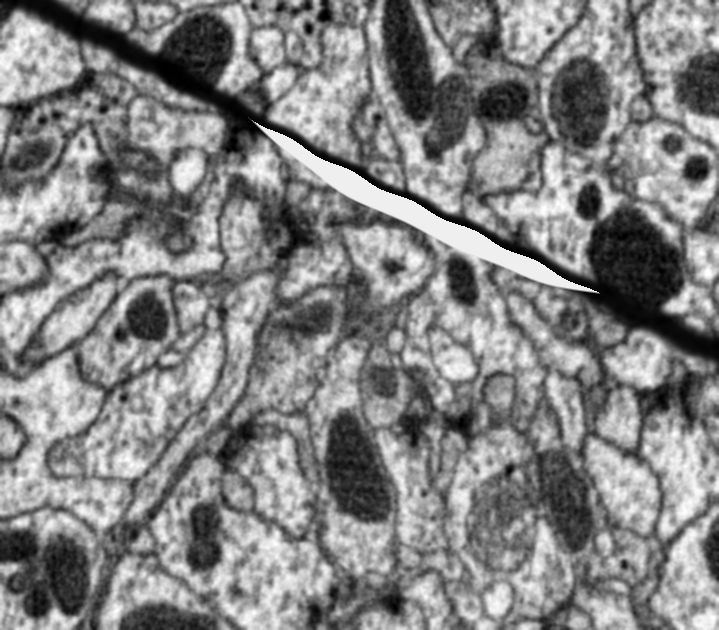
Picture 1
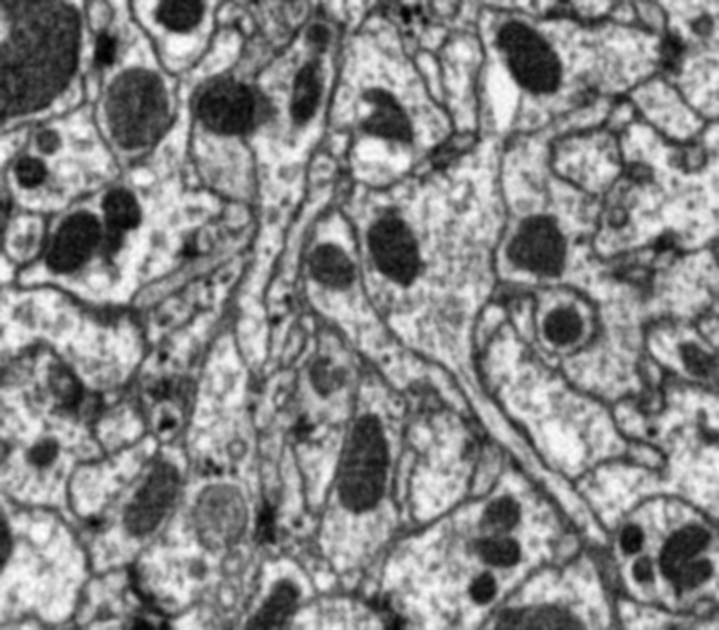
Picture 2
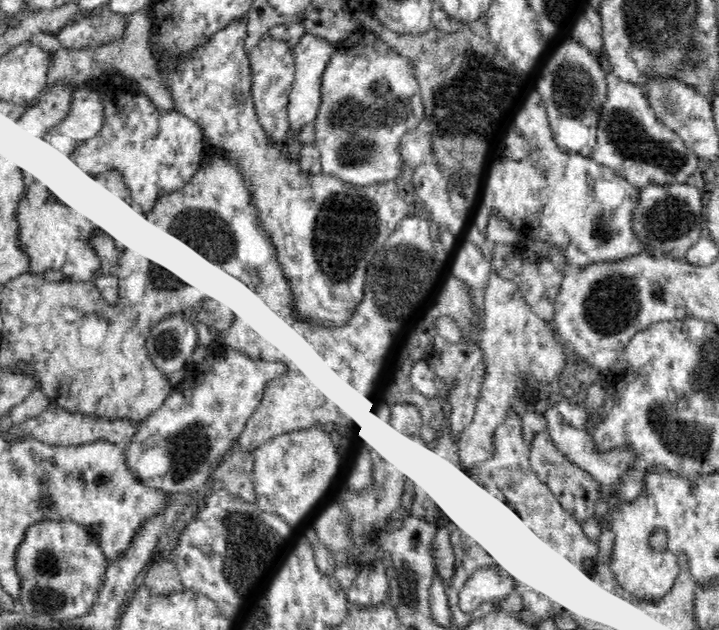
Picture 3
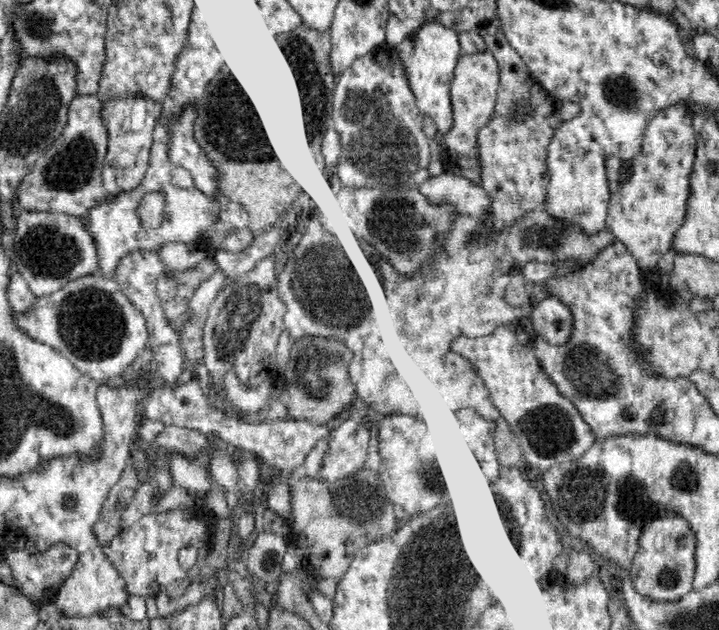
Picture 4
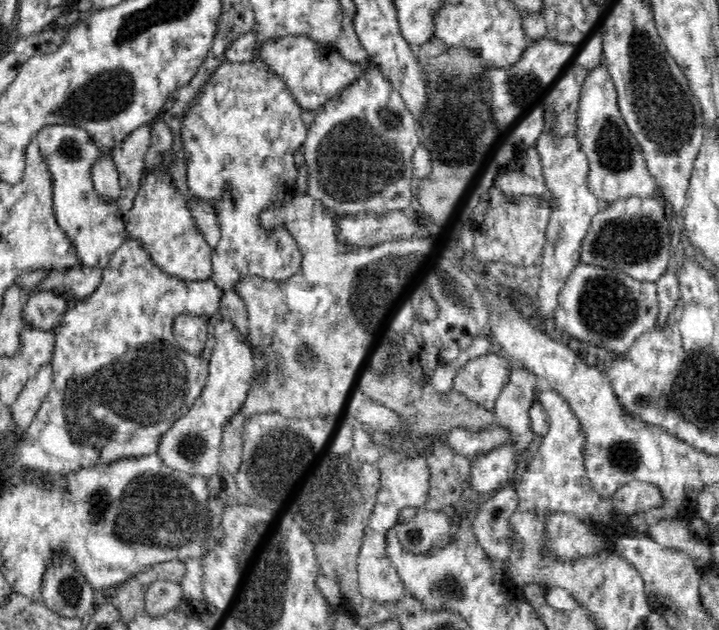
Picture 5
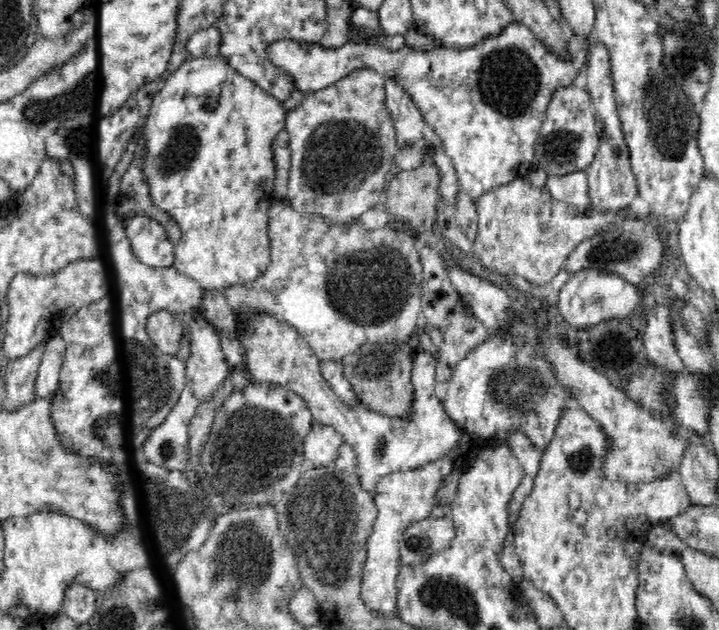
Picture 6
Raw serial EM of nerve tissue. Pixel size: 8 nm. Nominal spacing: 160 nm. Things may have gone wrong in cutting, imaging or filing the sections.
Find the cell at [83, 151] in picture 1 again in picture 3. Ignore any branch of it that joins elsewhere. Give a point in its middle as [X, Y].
[56, 237]

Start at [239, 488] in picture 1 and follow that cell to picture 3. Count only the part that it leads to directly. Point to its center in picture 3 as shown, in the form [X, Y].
[237, 474]

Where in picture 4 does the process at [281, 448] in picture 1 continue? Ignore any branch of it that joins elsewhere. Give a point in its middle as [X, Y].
[424, 465]

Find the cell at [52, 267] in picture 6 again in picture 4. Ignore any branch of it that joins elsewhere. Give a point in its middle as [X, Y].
[718, 188]

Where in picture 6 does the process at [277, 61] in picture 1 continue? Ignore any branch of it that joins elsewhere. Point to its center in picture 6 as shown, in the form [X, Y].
[211, 132]

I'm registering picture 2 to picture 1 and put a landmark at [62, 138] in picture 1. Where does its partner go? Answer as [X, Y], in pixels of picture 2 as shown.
[663, 152]

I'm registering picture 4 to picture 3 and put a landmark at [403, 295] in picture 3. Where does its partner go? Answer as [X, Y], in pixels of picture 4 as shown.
[333, 292]

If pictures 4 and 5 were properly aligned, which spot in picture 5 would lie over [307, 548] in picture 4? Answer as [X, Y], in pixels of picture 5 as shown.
[375, 528]

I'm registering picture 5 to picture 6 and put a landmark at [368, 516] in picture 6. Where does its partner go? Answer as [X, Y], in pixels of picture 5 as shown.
[366, 505]

